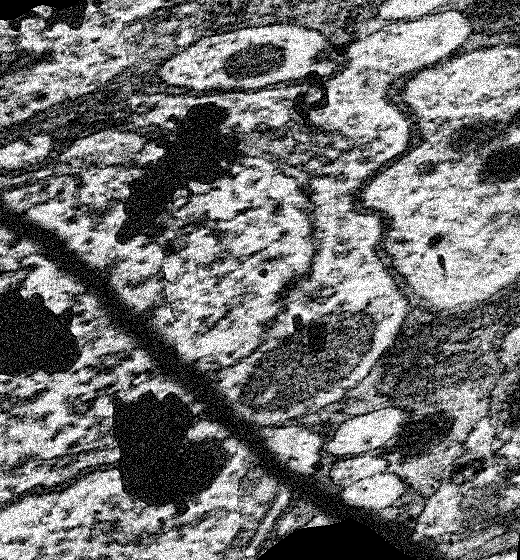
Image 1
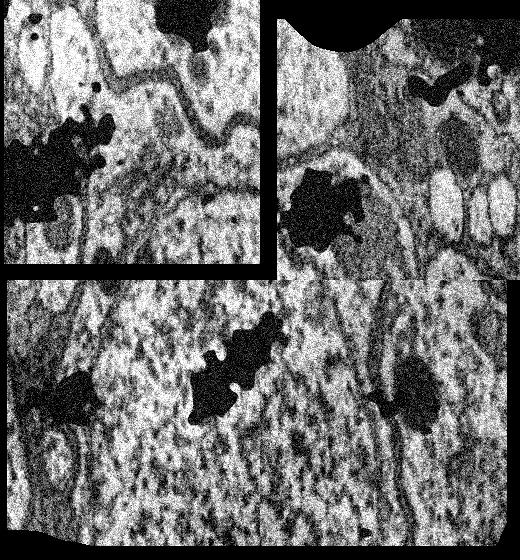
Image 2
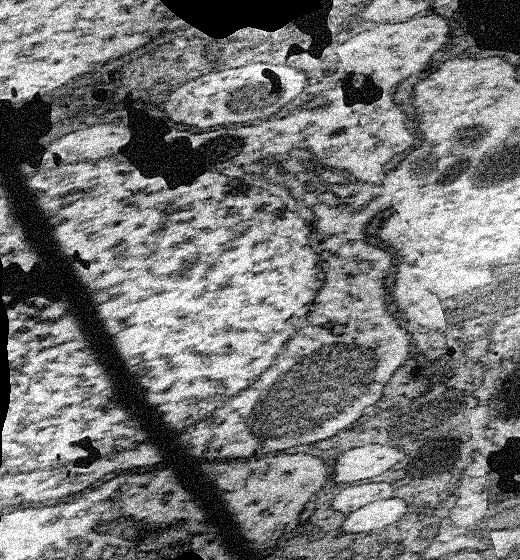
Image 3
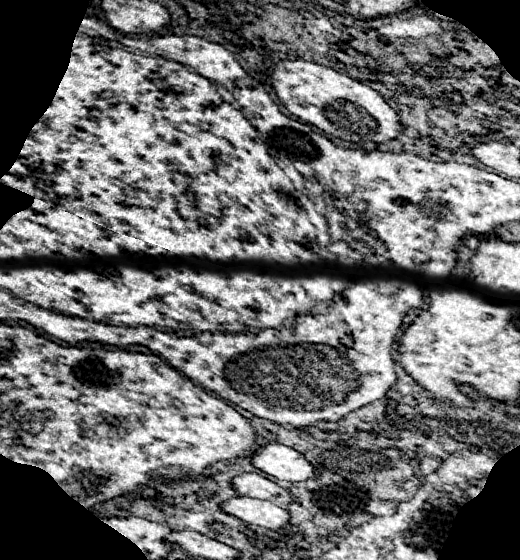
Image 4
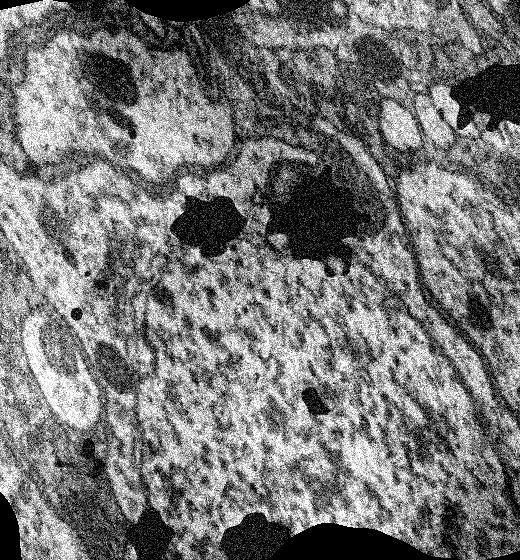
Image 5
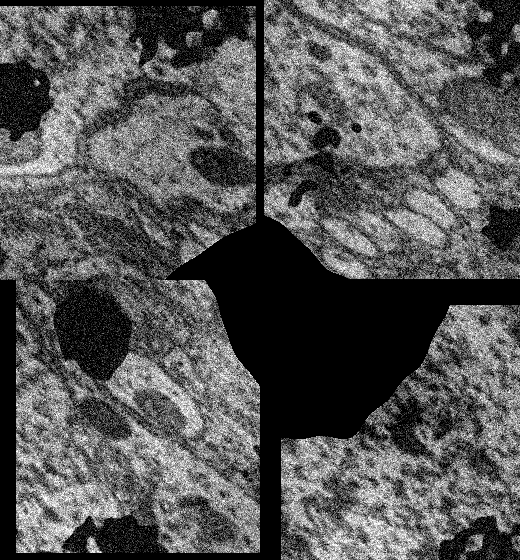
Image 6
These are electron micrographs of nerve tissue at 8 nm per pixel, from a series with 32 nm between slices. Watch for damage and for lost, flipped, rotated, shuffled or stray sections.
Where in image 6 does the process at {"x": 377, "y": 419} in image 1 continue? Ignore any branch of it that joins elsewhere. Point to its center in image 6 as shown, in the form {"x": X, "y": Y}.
{"x": 458, "y": 188}

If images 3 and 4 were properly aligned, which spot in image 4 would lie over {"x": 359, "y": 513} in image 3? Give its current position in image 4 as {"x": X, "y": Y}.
{"x": 254, "y": 501}

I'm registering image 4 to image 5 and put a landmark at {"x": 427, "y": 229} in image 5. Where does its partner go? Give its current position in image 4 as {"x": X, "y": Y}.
{"x": 188, "y": 401}

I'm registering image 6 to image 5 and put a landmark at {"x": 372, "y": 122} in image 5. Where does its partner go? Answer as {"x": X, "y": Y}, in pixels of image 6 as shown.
{"x": 493, "y": 186}

